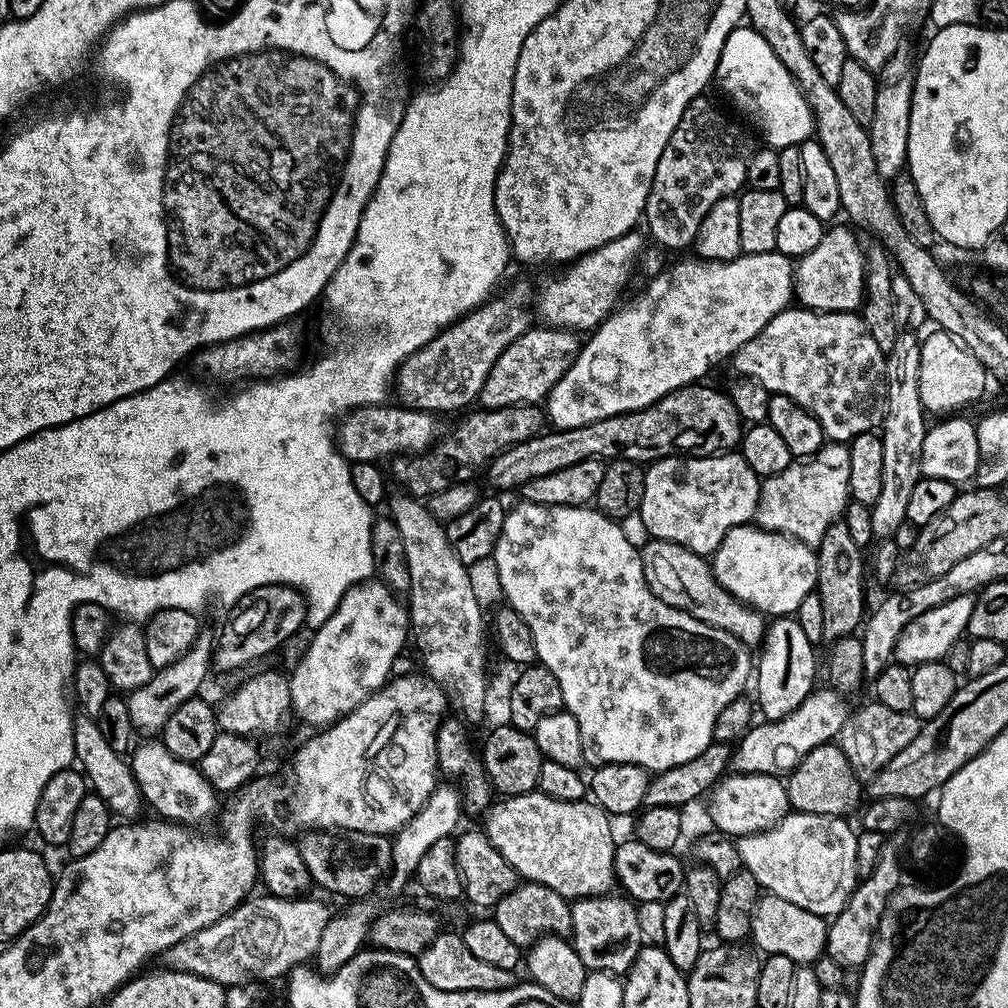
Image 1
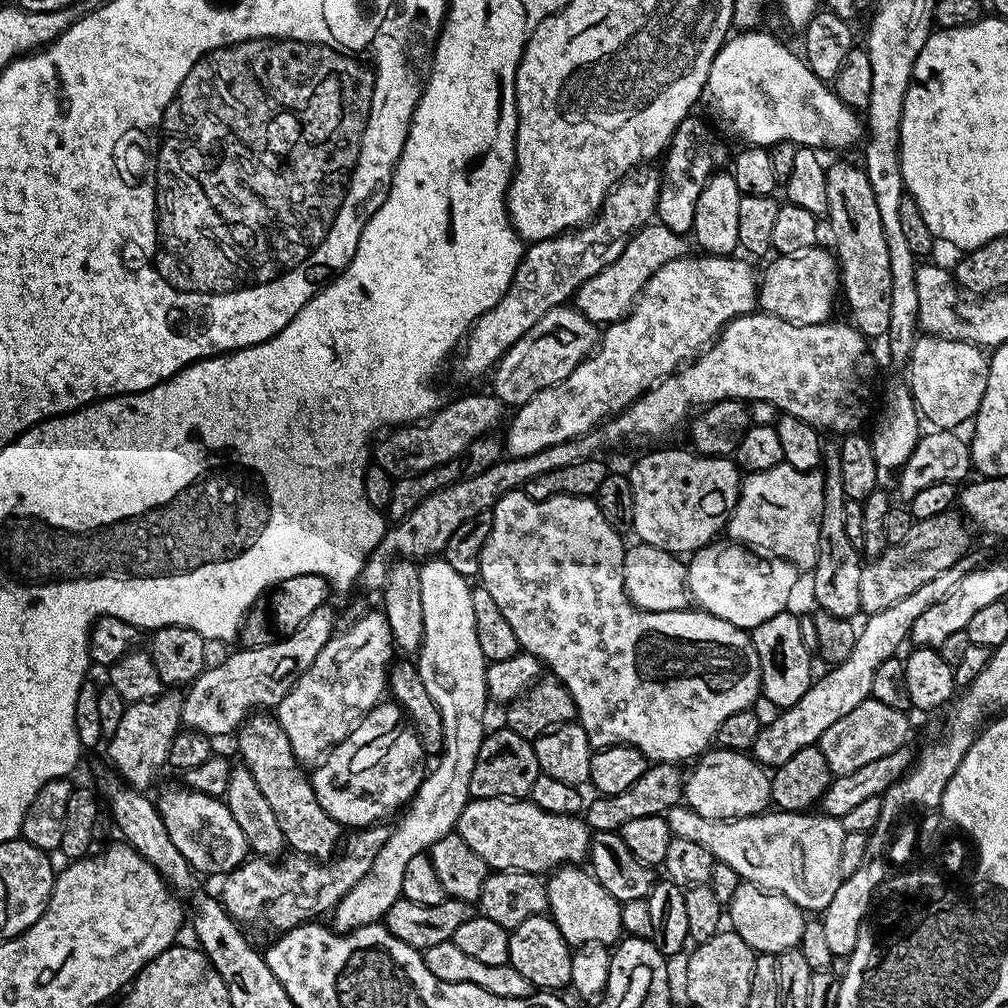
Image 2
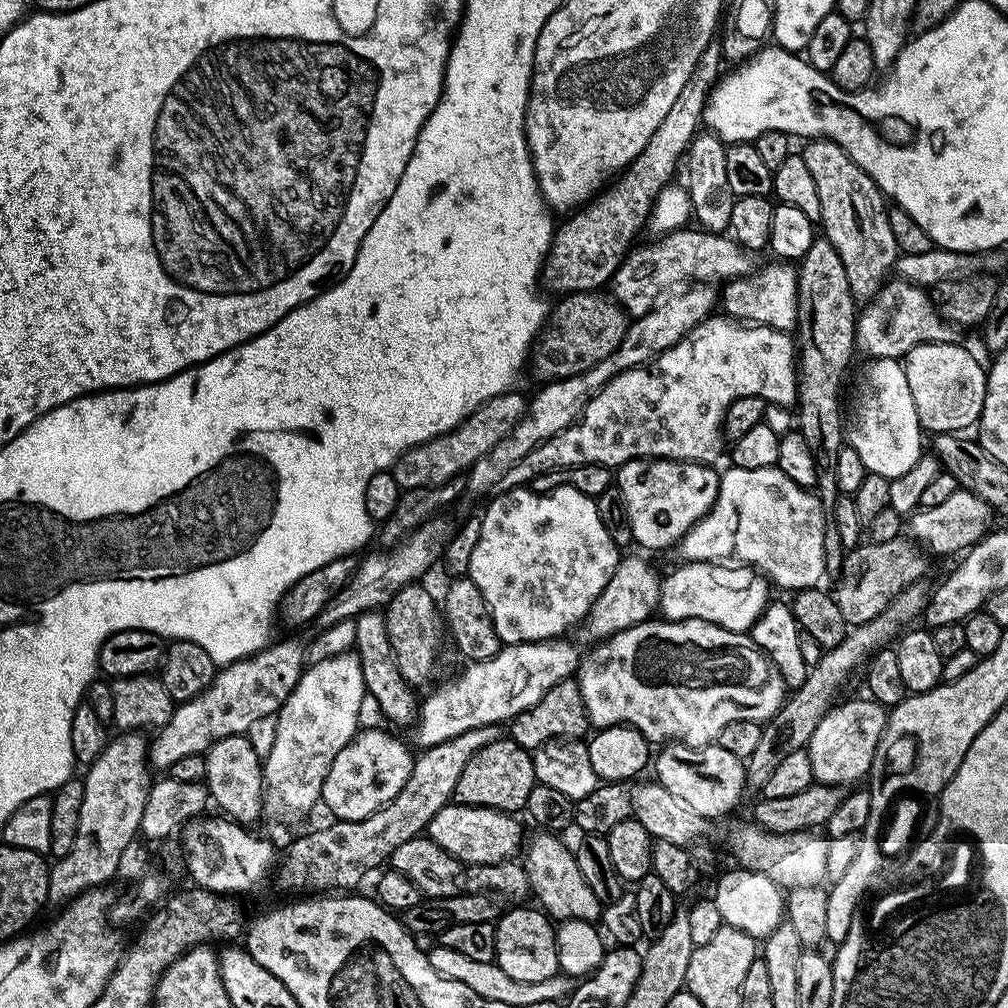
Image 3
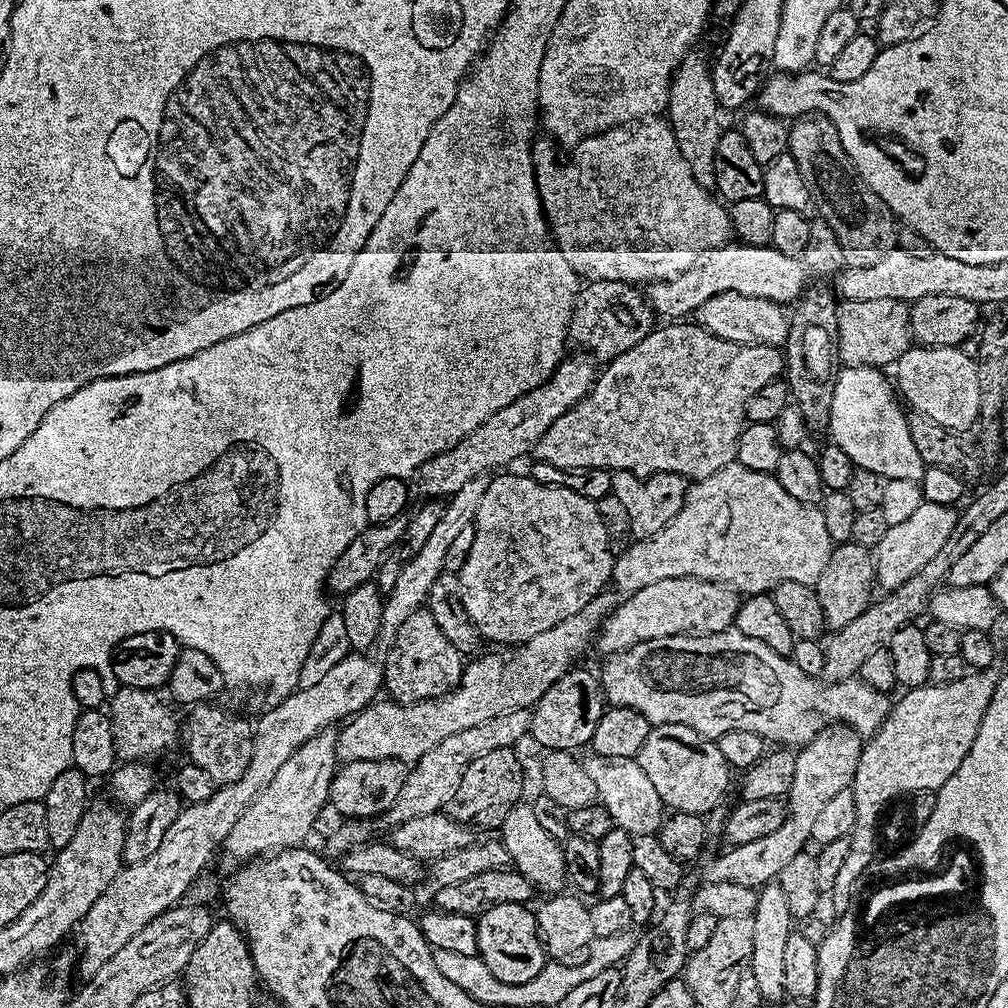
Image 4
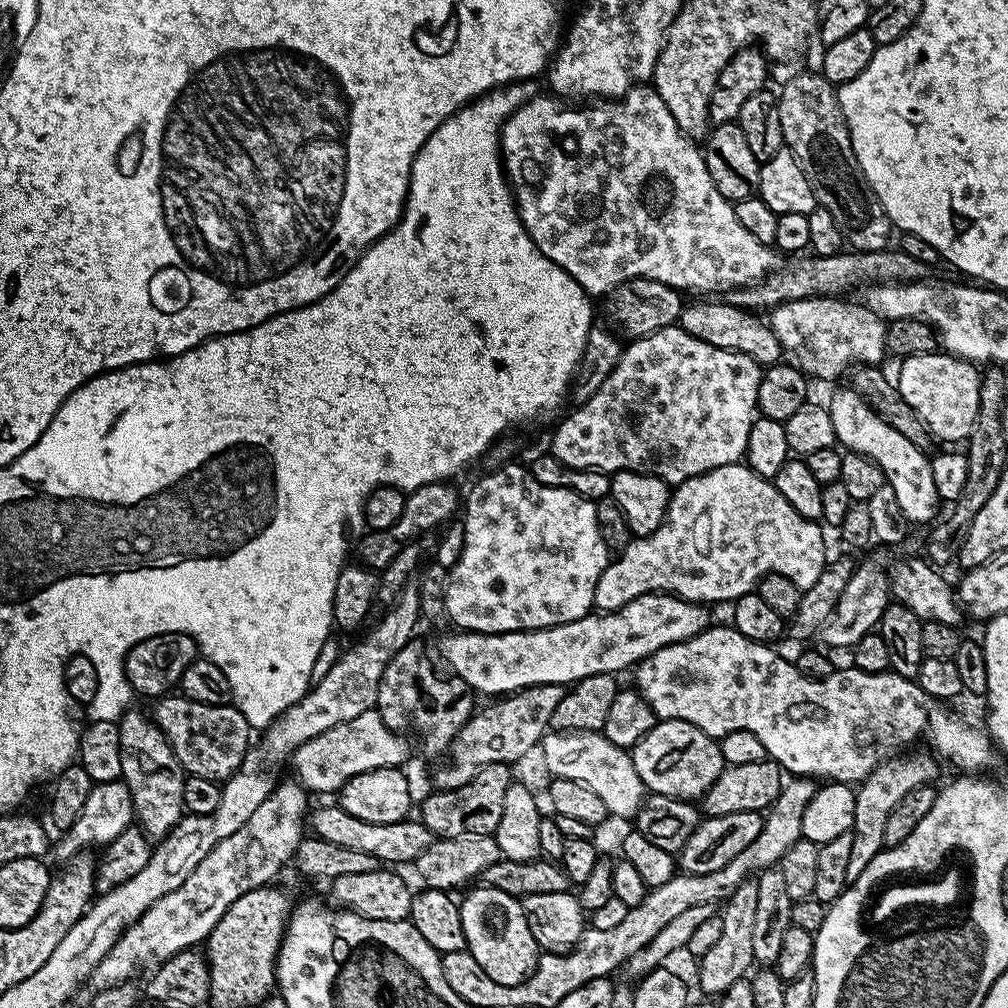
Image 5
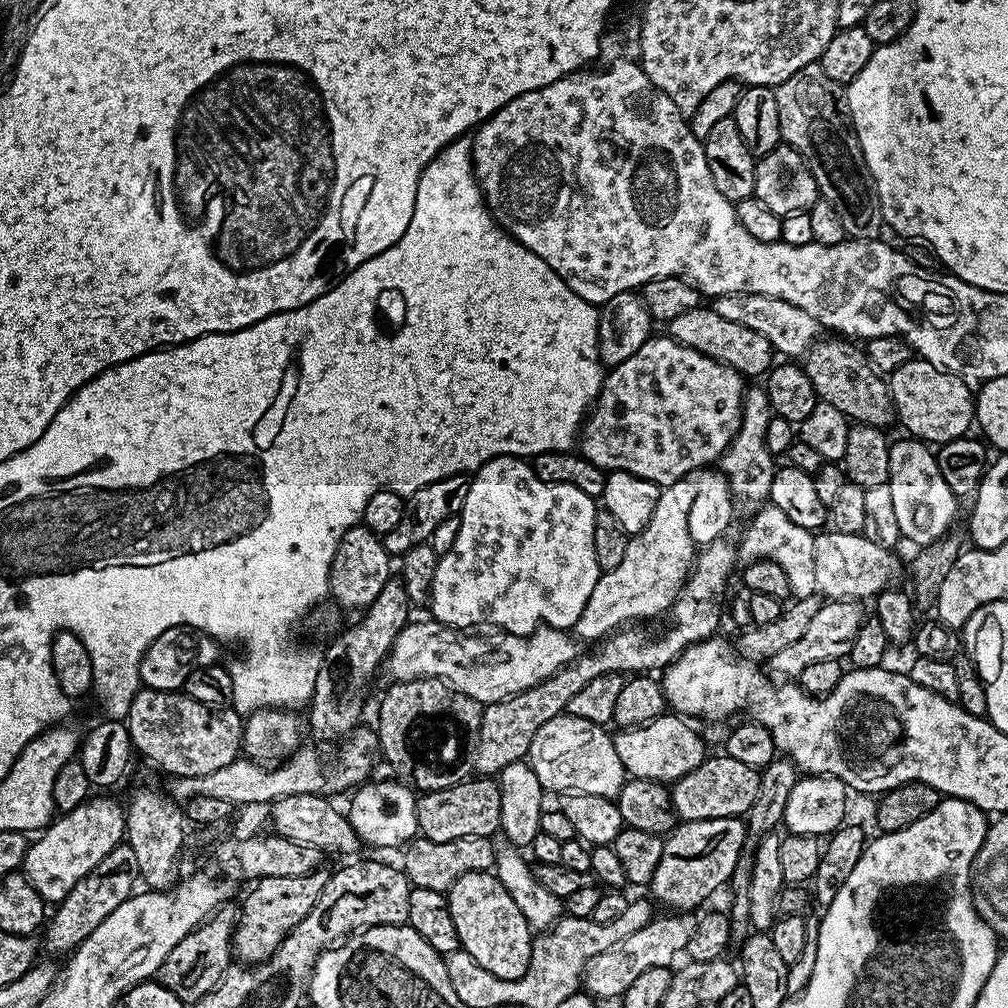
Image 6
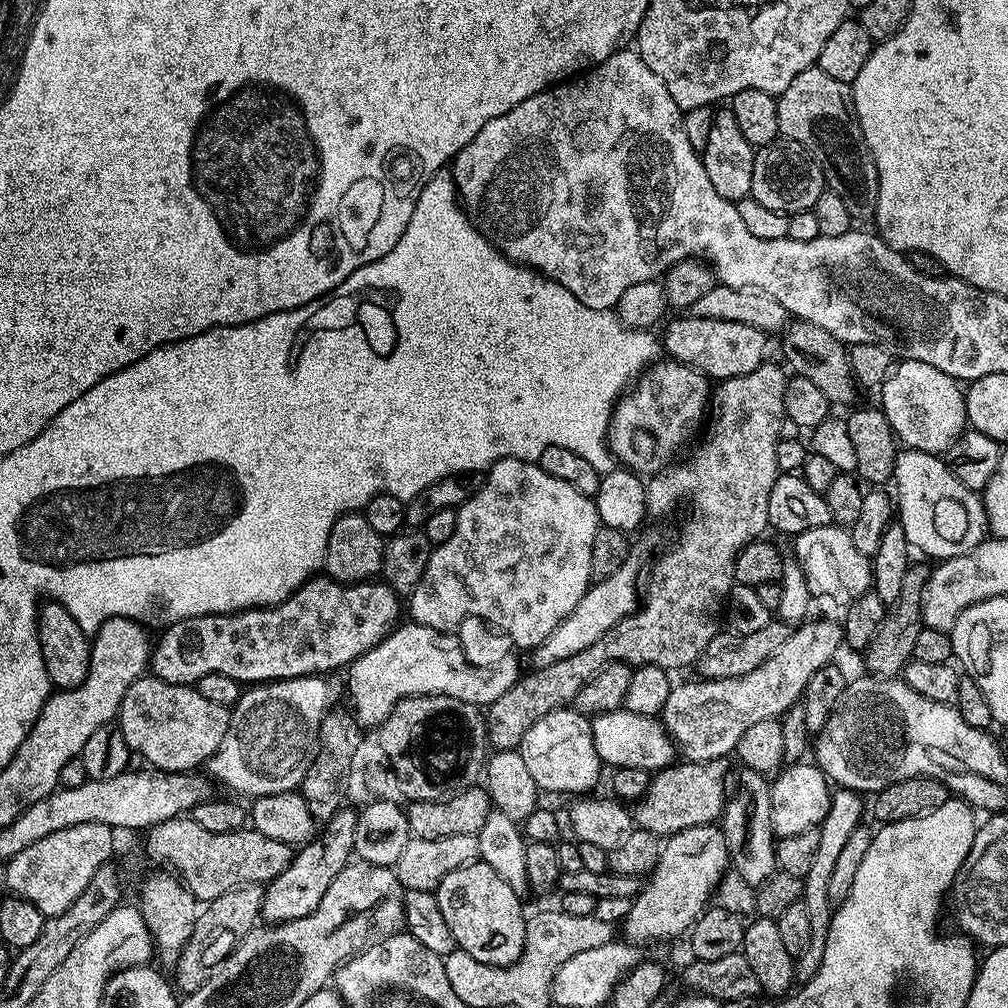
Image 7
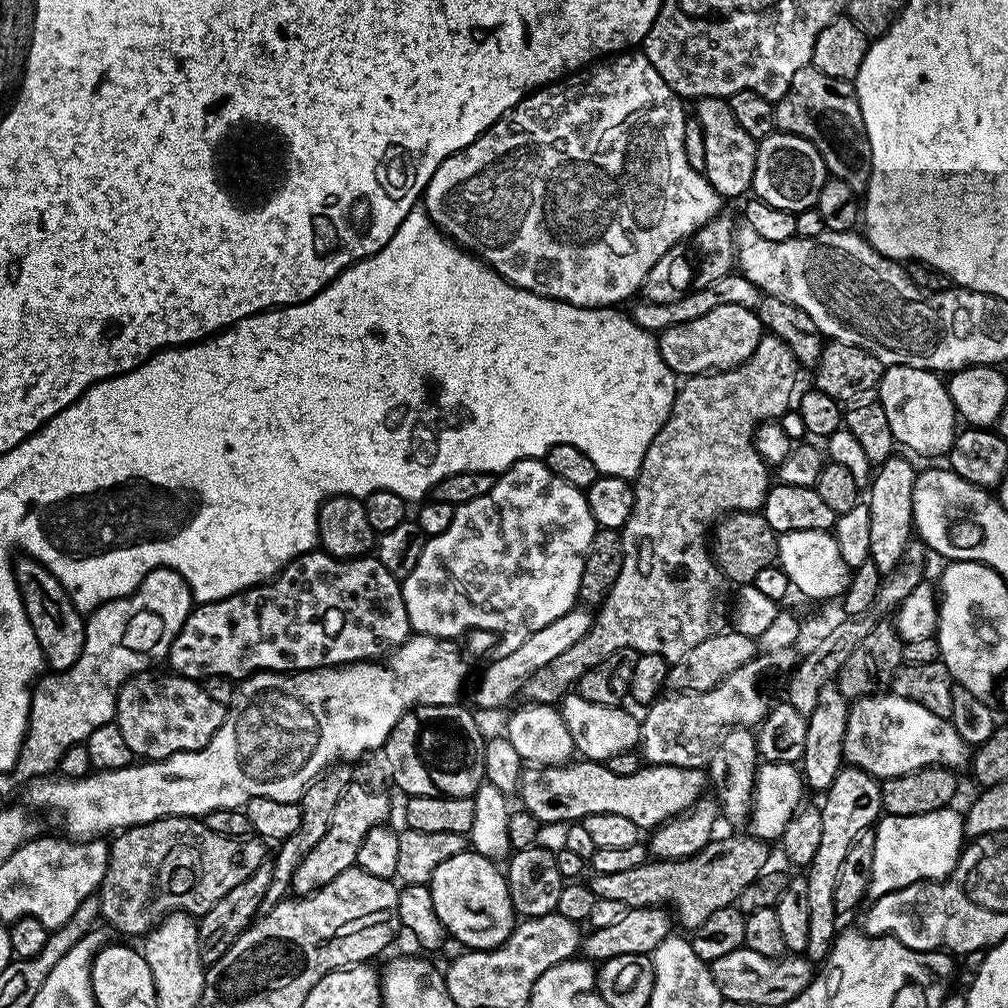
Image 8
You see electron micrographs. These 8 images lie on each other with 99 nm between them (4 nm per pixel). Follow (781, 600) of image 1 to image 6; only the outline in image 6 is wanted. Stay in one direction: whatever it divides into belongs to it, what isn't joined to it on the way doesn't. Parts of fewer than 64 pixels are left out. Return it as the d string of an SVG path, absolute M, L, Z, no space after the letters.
M425 618L417 622L409 622L398 634L393 642L392 649L386 657L386 668L396 682L427 678L429 680L445 680L451 688L457 688L462 694L474 698L481 706L487 706L494 702L502 702L530 686L538 686L546 678L550 678L560 668L564 668L578 655L577 641L571 635L567 636L556 626L541 626L528 636L503 637L497 648L487 648L480 640L468 636L472 634L458 634L457 629L448 627L447 624L438 624L431 618Z

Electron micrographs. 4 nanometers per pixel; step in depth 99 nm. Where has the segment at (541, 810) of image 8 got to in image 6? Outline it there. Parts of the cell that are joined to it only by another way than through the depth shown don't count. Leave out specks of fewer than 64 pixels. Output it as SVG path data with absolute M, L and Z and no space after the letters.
M717 754L709 755L690 774L686 774L681 780L671 785L672 811L676 813L681 821L704 820L704 819L730 819L732 817L743 817L754 806L758 798L761 769L754 766L746 766L734 758Z

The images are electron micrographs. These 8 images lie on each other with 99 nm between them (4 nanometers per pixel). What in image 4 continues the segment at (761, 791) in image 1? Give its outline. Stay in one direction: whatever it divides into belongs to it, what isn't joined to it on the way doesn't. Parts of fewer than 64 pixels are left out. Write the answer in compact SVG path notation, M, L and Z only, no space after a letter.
M685 724L655 725L638 759L660 800L676 812L711 813L728 788L730 769L715 739L698 734Z

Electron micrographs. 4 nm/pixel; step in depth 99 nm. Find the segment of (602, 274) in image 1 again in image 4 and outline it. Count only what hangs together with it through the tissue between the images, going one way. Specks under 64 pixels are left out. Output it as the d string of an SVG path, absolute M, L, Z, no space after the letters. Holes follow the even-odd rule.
M729 242L722 248L713 248L697 263L695 268L683 272L672 280L657 280L646 288L648 303L653 313L664 318L688 318L695 313L706 298L714 294L737 292L752 298L766 298L776 304L791 305L800 299L809 283L809 273L799 256L787 256L774 247L759 248L739 242ZM805 283L805 284L804 284ZM684 316L684 317L680 317Z

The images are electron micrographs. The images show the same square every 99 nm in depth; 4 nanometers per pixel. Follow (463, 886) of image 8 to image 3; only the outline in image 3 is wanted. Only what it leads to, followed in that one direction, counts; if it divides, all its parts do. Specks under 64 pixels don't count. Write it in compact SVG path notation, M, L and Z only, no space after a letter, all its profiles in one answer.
M512 906L495 921L495 964L517 982L546 982L546 978L560 972L556 928L553 921L539 907Z

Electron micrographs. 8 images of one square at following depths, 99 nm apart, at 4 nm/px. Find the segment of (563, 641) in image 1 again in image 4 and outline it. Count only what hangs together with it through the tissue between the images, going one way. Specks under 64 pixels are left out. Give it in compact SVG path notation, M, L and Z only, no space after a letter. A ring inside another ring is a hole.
M496 474L489 479L486 494L478 502L474 546L470 546L470 554L458 575L466 614L481 637L504 644L496 646L516 646L578 614L582 606L605 591L612 579L614 552L608 543L606 526L598 518L596 501L582 498L574 490L540 484L528 474L504 475L508 474ZM735 630L654 638L638 642L603 662L604 695L611 707L638 710L653 726L685 724L709 738L730 730L754 730L768 742L778 740L784 746L803 746L825 728L838 724L846 724L868 738L879 730L893 705L889 693L874 690L859 678L821 683L815 676L802 674L791 658L780 656L770 646Z

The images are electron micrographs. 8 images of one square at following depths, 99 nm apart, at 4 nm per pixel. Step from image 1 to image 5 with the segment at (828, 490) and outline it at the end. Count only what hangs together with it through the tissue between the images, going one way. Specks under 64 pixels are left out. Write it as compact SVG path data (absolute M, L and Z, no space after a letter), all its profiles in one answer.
M741 462L739 464L715 468L713 472L695 476L686 482L675 485L674 491L668 498L668 509L664 515L664 521L658 526L658 530L654 530L648 536L633 538L624 548L623 552L619 553L609 563L608 567L604 569L604 573L598 578L598 586L594 590L594 604L600 612L613 612L622 606L626 606L626 602L634 602L634 598L644 596L648 592L666 592L673 596L679 596L681 600L703 602L705 605L712 606L715 600L734 602L738 597L753 591L754 586L759 585L762 577L769 576L772 572L790 578L790 582L794 582L794 586L798 586L803 590L814 586L814 582L818 582L818 574L822 574L822 570L824 569L826 557L824 557L823 530L825 531L817 521L802 518L802 514L798 514L798 510L794 510L794 506L790 506L790 502L786 502L786 498L782 498L782 494L777 490L775 483L762 478L757 472L752 471L747 463Z

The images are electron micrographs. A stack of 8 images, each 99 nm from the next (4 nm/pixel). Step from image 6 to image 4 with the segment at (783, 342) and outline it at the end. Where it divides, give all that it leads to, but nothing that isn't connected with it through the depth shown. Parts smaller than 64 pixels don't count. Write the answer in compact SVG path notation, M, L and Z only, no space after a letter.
M878 298L867 302L844 300L839 305L840 314L840 359L849 368L854 366L870 366L883 369L884 364L895 365L896 359L913 343L912 327L910 326L909 305L894 298Z

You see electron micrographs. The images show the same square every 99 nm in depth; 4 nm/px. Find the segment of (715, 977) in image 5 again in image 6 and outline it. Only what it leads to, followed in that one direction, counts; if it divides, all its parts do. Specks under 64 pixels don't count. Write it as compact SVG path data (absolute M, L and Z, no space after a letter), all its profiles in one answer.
M777 756L761 771L758 798L755 799L754 806L746 814L745 840L741 850L739 850L738 862L736 862L734 874L730 881L730 888L736 891L736 897L732 900L732 908L730 907L733 941L743 941L749 935L750 898L748 891L750 890L750 874L754 870L755 855L761 840L767 834L773 833L783 823L786 801L790 796L790 790L796 785L797 779L798 769L796 765L785 756Z

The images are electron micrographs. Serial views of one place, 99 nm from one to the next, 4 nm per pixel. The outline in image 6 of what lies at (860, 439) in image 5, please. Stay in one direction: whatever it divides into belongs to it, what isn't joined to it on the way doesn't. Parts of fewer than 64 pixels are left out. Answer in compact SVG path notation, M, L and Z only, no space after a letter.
M903 438L893 443L890 447L890 474L888 475L888 485L890 494L894 494L894 515L898 517L898 530L905 541L913 540L916 546L932 544L936 540L941 540L943 536L949 535L952 523L956 520L956 504L958 498L946 486L946 478L938 470L936 452L927 443L915 438Z

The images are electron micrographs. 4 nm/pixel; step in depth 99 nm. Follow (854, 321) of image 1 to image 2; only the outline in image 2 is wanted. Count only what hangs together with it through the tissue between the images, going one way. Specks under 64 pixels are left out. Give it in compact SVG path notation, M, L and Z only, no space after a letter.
M753 311L731 320L714 343L683 367L665 376L655 388L640 396L629 408L611 417L603 425L604 440L620 444L623 440L660 440L668 436L690 416L688 404L707 406L720 400L768 400L783 415L793 416L816 429L839 434L852 434L864 424L872 412L872 383L876 380L876 364L868 353L869 341L851 323L795 324L768 312Z

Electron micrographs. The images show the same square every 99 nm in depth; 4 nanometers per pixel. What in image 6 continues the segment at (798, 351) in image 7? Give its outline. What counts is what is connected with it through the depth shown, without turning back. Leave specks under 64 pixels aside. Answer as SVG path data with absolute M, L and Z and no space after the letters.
M848 338L832 339L836 340L816 339L802 357L803 370L810 378L817 397L823 403L842 410L849 421L887 429L888 423L896 420L889 381L873 368L863 347L855 348L852 345L855 343Z

